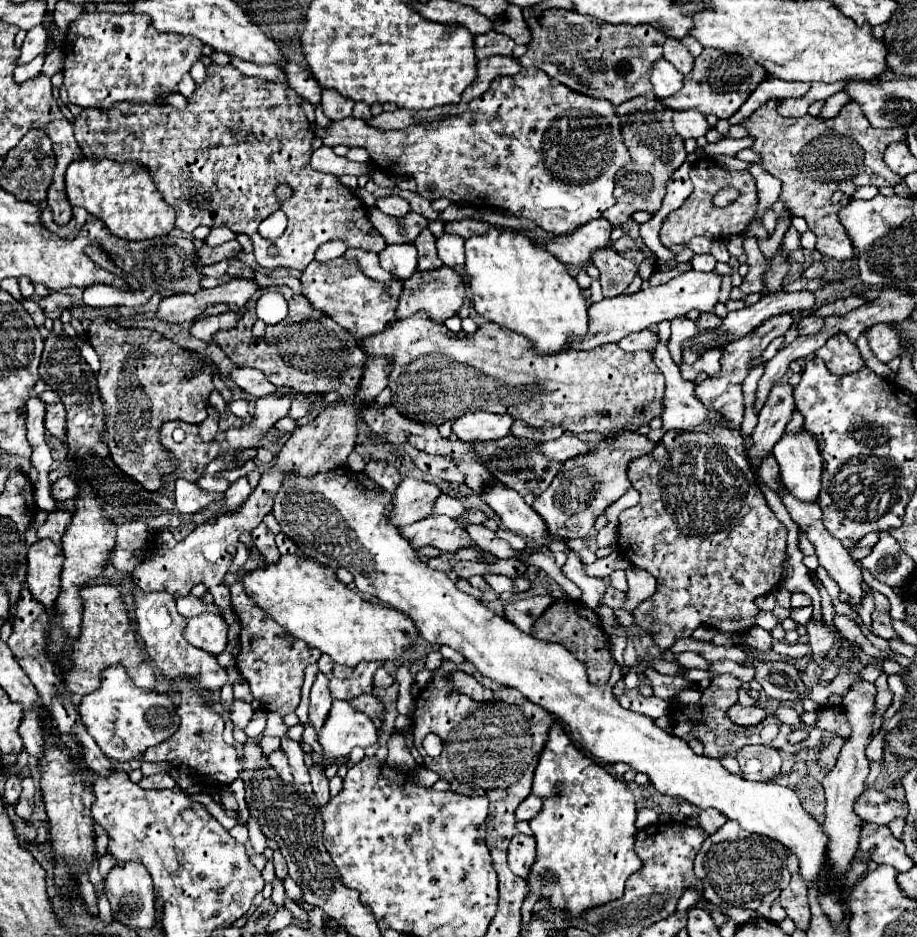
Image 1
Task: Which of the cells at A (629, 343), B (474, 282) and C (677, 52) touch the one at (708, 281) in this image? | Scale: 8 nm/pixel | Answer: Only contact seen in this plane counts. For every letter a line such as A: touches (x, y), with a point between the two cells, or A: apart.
A: touches (631, 333)
B: touches (587, 326)
C: apart

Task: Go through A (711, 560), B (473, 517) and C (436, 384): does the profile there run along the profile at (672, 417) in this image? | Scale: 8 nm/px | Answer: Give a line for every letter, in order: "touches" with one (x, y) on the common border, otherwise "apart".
A: touches (697, 425)
B: apart
C: touches (663, 392)

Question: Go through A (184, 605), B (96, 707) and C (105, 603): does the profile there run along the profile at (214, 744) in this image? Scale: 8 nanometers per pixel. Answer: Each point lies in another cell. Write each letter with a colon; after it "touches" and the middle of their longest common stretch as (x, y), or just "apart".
A: touches (178, 610)
B: touches (174, 732)
C: touches (148, 657)

